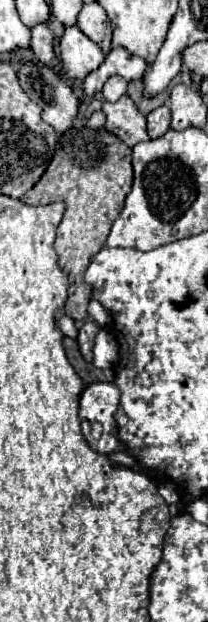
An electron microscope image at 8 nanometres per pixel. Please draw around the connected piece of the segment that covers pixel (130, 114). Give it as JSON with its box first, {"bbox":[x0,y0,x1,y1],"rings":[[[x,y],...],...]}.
{"bbox":[103,96,149,146],"rings":[[[121,96],[117,102],[103,102],[103,114],[107,118],[105,128],[123,138],[127,146],[135,146],[137,142],[149,140],[145,128],[145,116],[135,108],[129,96]]]}

